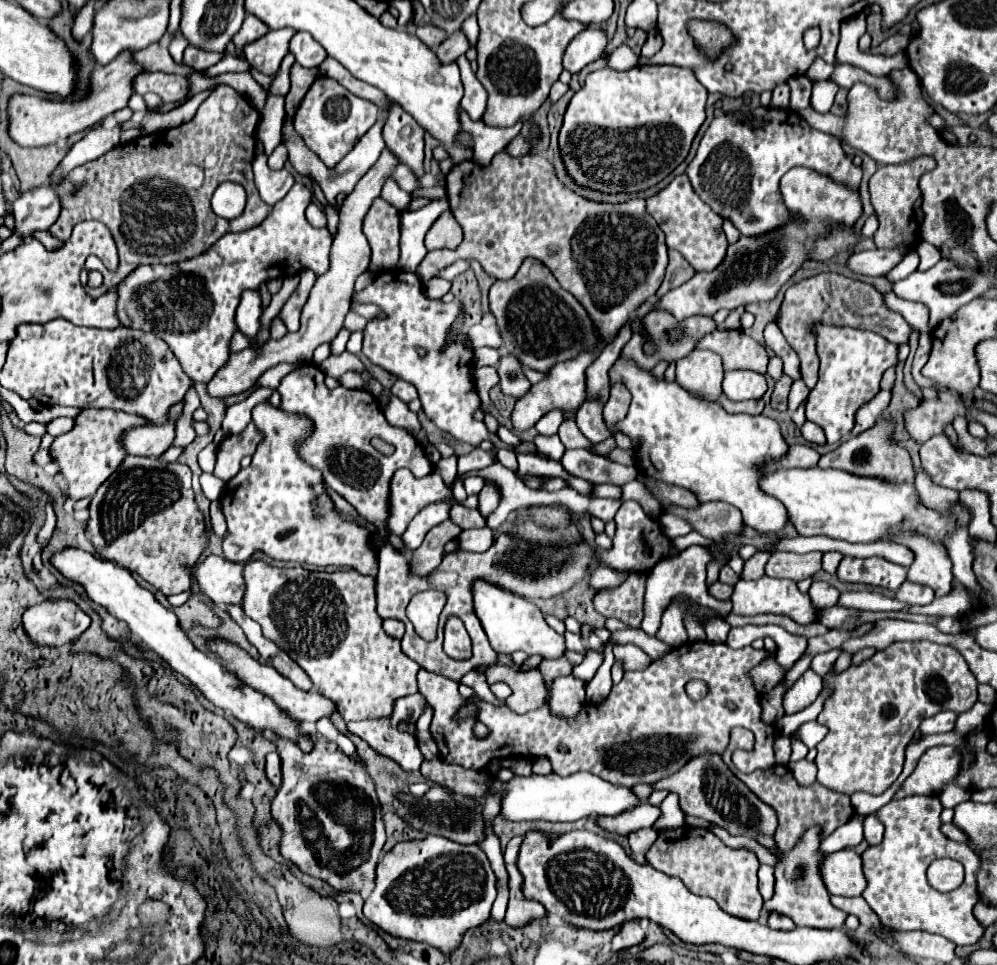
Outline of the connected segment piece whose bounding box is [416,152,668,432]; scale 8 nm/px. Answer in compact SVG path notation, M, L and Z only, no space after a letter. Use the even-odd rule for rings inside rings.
M500 152L494 156L488 168L478 166L472 160L462 162L450 170L446 180L448 180L446 192L448 192L450 210L464 230L464 240L456 250L428 252L420 262L420 266L416 268L416 276L422 282L428 282L436 278L440 270L448 268L460 258L466 258L466 260L478 260L486 270L486 274L498 280L510 280L526 258L540 260L556 276L560 286L566 292L572 292L572 296L586 308L596 328L598 344L592 350L580 352L576 358L568 362L554 364L548 370L548 376L544 380L534 384L530 392L526 392L520 400L516 400L516 408L512 412L512 424L516 430L524 432L554 408L562 412L576 412L586 400L586 368L616 338L618 330L622 328L622 324L628 322L632 312L650 296L654 296L662 284L666 264L668 264L668 248L664 242L664 232L660 230L656 220L648 214L644 198L632 198L622 204L592 202L588 198L582 198L558 180L554 166L546 158L536 154L512 158L506 152Z

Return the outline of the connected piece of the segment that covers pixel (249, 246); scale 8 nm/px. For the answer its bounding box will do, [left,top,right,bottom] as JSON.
[118,182,332,382]

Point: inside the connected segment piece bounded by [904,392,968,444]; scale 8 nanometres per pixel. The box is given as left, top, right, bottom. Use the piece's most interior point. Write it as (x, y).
(928, 419)

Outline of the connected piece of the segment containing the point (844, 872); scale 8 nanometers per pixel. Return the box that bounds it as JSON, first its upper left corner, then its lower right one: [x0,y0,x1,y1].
[822,850,868,896]

